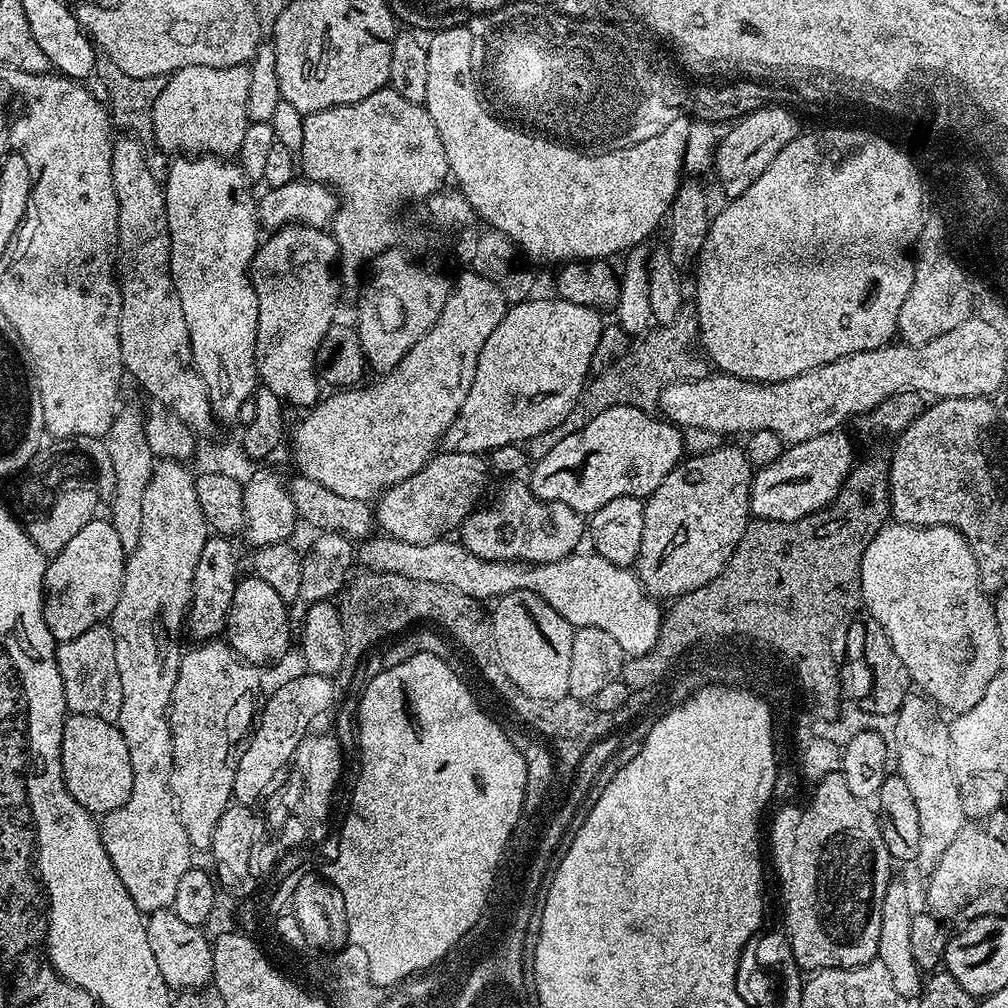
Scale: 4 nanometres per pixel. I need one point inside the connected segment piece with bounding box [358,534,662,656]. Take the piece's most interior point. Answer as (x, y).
(588, 590)

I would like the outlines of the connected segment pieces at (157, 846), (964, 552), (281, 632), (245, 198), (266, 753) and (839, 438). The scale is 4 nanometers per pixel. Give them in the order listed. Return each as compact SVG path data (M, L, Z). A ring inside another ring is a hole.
M160 460L153 468L150 486L146 486L142 501L142 535L135 550L127 553L122 594L118 594L118 606L114 606L110 617L114 658L118 662L118 678L122 678L122 714L118 714L114 723L122 738L126 738L126 750L130 750L132 785L130 798L122 802L118 810L107 813L99 821L100 837L110 862L114 862L114 870L118 870L118 878L122 878L122 886L126 886L141 914L171 908L182 874L194 864L194 849L190 838L186 838L186 829L182 827L182 818L170 786L174 746L168 721L168 707L174 694L174 682L178 682L182 655L180 631L185 631L188 607L192 605L194 566L198 566L202 546L206 546L210 535L202 506L198 506L196 476L188 467L187 463L179 460Z
M895 522L885 524L884 529L874 538L874 542L870 542L870 546L866 546L866 554L862 554L862 562L860 563L860 600L862 604L868 607L866 609L867 615L875 618L882 626L882 630L886 630L886 638L890 638L890 646L894 646L894 654L898 654L902 666L906 666L909 681L915 687L917 684L921 688L917 689L933 705L939 706L941 709L949 708L952 714L970 710L970 706L974 706L974 702L978 702L978 698L982 698L982 694L986 694L986 686L990 686L990 682L1002 670L1002 664L1000 664L1002 649L998 642L998 626L994 622L992 600L989 593L985 592L984 587L980 584L978 566L974 562L974 554L970 550L966 538L962 538L962 534L958 534L958 530L954 530L950 526L935 524L934 526L923 528L913 524L897 524Z
M248 574L245 580L243 577L234 590L234 602L230 602L226 625L226 642L233 652L246 664L272 664L288 648L288 631L288 605L284 600L254 574Z
M201 154L191 158L176 158L168 168L168 177L163 177L164 197L166 198L166 218L170 230L170 242L172 243L172 281L178 290L178 298L182 298L182 314L186 314L186 330L190 330L190 346L192 347L192 362L195 364L202 382L206 382L206 390L210 394L210 406L217 421L231 420L236 422L242 402L252 398L253 392L258 387L258 373L256 370L256 335L258 334L258 294L254 294L254 286L250 269L252 259L258 247L256 232L258 233L258 221L256 218L256 200L247 192L250 181L240 169L239 163L228 158Z
M305 671L303 675L286 681L265 704L263 701L254 724L254 731L239 749L238 759L234 764L232 798L235 803L255 805L257 803L255 800L259 801L273 787L274 781L285 771L283 768L293 763L310 720L334 702L332 682L329 677L319 676L310 671Z
M844 430L818 434L785 447L783 454L770 462L770 466L755 469L752 492L748 496L751 515L761 520L794 522L812 512L820 512L844 487L853 463L852 440Z

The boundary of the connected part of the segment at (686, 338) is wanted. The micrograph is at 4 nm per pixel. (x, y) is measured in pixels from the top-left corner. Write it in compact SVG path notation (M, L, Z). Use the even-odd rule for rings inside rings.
M691 311L680 312L674 318L674 322L649 327L648 331L639 337L640 340L629 347L622 358L618 358L605 372L597 372L585 383L584 391L576 399L575 406L566 414L558 426L543 432L538 438L539 451L541 453L554 450L566 434L574 434L602 414L602 410L610 410L610 406L634 406L652 410L659 405L662 390L668 384L674 384L677 380L692 378L697 375L696 360L690 356L690 340L695 339L698 325L695 315Z

